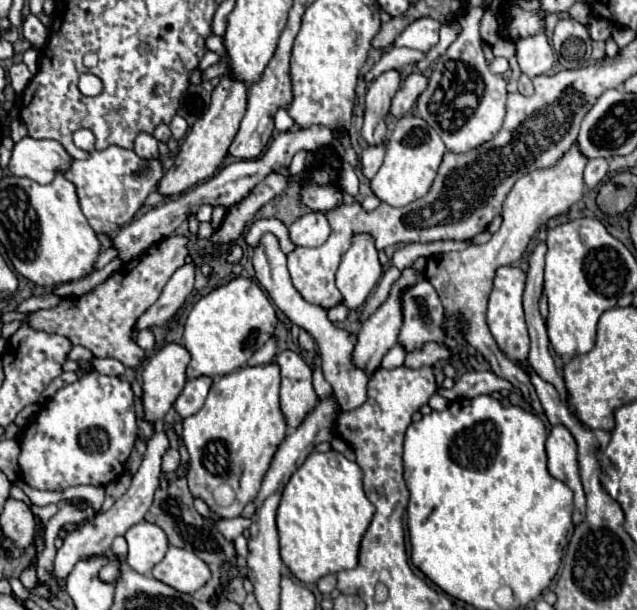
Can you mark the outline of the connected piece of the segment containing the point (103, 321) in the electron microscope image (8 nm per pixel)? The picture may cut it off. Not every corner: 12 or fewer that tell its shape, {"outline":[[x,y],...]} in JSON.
{"outline":[[174,234],[22,322],[134,368],[134,324],[186,264]]}

